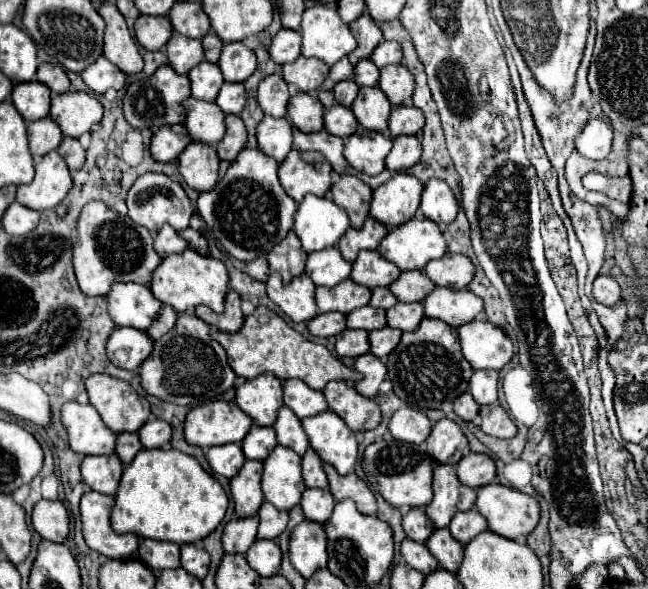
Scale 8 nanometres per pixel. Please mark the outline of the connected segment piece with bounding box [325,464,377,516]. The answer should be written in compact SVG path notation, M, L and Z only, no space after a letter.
M325 464L325 472L329 478L329 490L337 502L341 502L343 498L351 498L361 514L371 514L371 516L377 514L375 494L355 472L349 472L347 476L339 476L331 464Z

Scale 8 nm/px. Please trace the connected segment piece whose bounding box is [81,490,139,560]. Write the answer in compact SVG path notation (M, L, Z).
M87 492L83 494L81 502L81 522L83 522L83 536L91 550L115 558L115 560L129 560L137 556L139 536L135 534L117 534L111 528L111 510L113 510L113 496Z

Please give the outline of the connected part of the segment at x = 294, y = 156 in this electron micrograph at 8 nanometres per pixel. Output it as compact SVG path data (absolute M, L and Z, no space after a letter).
M291 150L279 166L279 180L283 190L295 202L301 202L309 192L315 196L325 196L333 184L331 172L333 168L323 154Z

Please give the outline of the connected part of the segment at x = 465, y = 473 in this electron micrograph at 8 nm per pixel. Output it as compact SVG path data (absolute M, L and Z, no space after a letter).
M467 454L457 464L457 476L465 486L481 488L485 484L491 484L497 480L497 468L495 460L487 454Z

